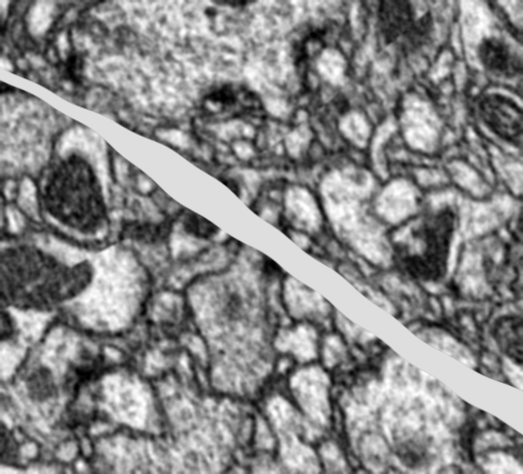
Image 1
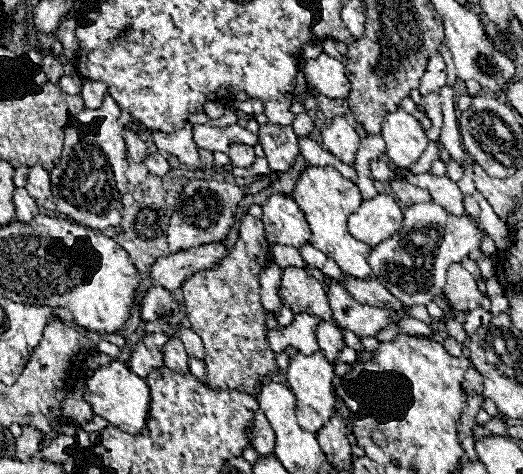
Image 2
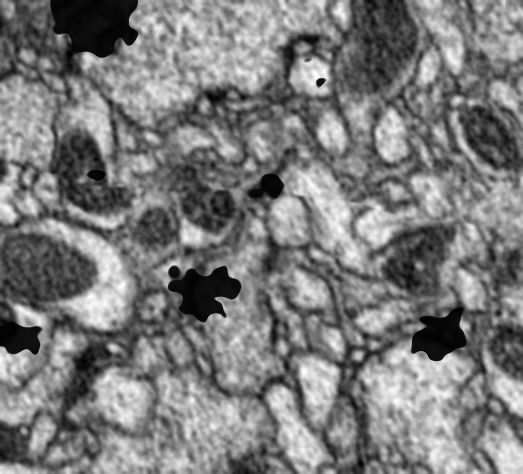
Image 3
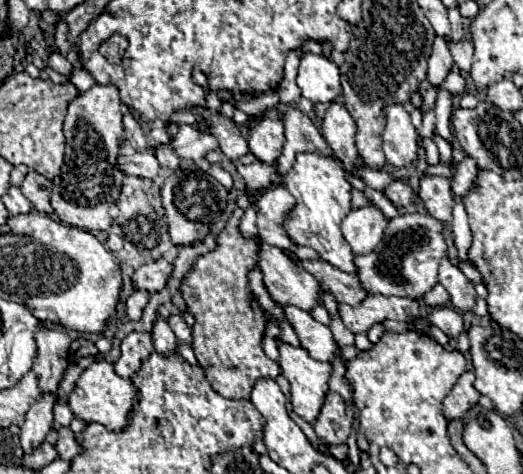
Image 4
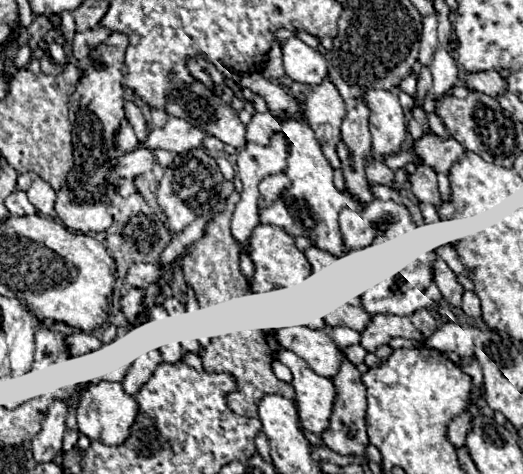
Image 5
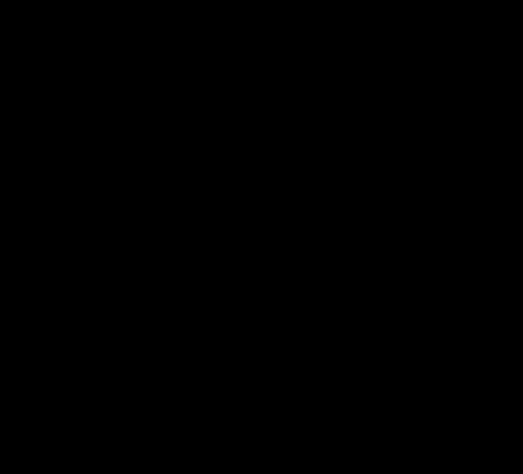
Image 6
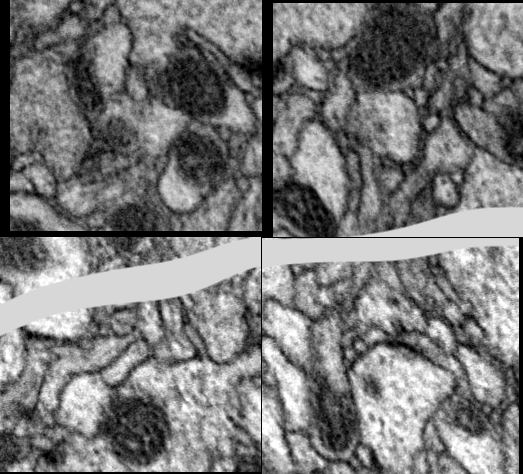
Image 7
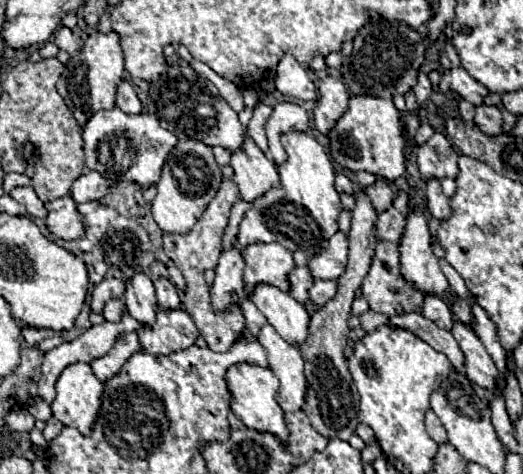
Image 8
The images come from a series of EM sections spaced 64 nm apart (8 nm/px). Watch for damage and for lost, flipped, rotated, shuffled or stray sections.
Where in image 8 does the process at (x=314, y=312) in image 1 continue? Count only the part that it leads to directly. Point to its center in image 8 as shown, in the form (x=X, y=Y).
(x=264, y=264)

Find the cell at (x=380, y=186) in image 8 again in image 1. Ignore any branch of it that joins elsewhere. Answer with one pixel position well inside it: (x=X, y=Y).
(x=432, y=178)

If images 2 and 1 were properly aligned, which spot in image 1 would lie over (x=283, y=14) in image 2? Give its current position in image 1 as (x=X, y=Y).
(x=282, y=8)

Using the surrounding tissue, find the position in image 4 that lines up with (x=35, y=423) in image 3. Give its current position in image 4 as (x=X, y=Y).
(x=26, y=421)

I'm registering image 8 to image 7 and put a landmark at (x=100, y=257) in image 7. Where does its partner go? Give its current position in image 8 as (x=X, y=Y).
(x=104, y=275)

